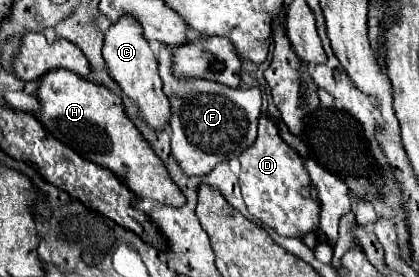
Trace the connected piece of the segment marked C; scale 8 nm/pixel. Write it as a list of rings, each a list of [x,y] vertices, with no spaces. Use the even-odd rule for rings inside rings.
[[[132,16],[120,18],[114,26],[110,26],[104,34],[102,48],[110,78],[122,88],[122,92],[138,106],[138,114],[148,128],[154,132],[162,132],[170,122],[170,102],[162,92],[162,80],[158,76],[158,60],[148,42],[142,36],[142,28]]]

